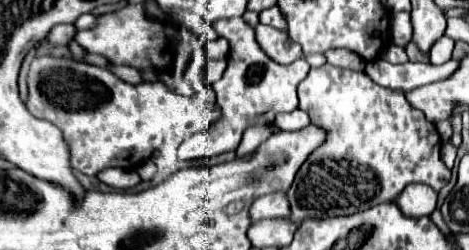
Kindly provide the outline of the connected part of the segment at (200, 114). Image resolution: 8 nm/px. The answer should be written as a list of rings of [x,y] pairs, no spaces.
[[[34,58],[28,72],[28,90],[28,110],[36,118],[60,128],[64,142],[68,142],[72,168],[86,176],[96,176],[110,166],[136,170],[154,150],[164,148],[168,142],[178,144],[188,134],[206,130],[220,116],[218,106],[200,104],[192,96],[176,94],[160,80],[128,86],[110,70],[72,58]]]

